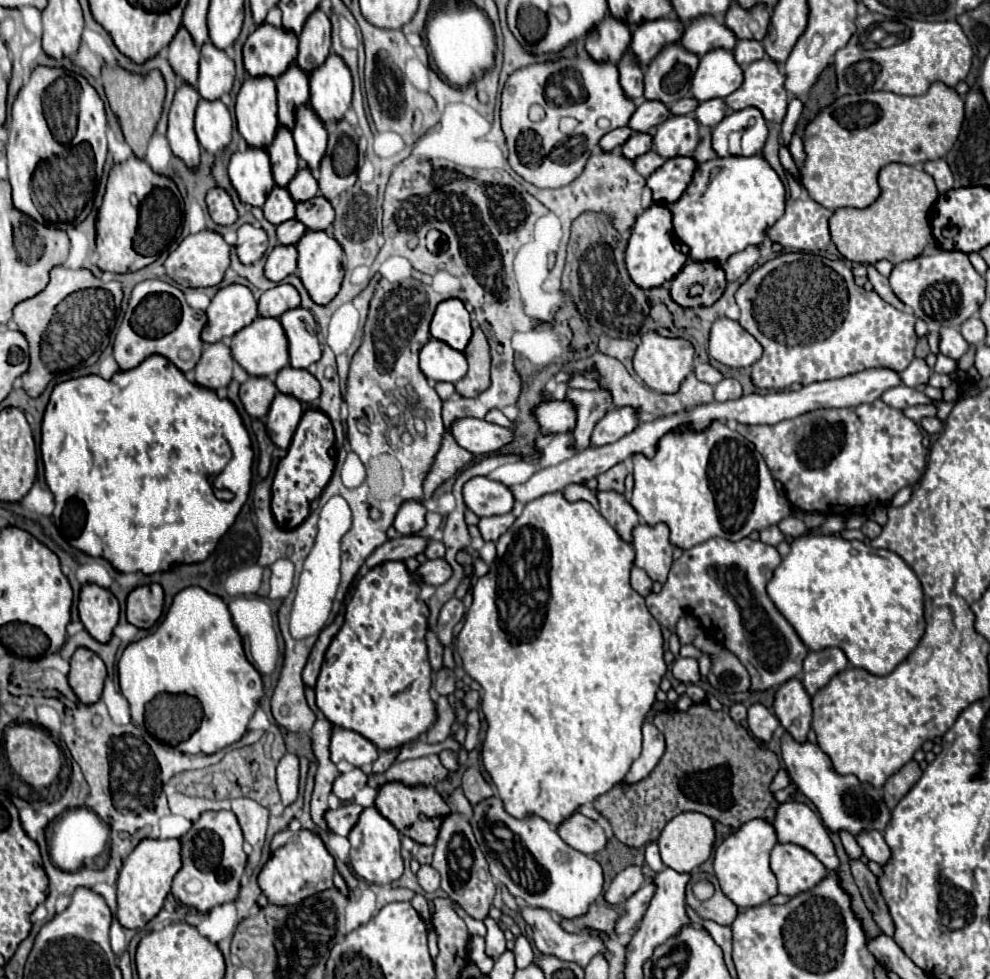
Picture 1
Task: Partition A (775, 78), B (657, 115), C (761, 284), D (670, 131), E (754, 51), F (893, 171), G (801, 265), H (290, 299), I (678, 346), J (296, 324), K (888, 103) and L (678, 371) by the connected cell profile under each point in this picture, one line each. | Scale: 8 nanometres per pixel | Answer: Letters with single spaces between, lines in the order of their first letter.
A
B
C G
D
E
F
H
I L
J
K

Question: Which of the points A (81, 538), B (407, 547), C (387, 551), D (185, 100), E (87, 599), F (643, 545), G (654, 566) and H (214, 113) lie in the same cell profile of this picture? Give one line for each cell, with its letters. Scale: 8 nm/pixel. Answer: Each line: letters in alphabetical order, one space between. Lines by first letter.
A
B C
D
E
F G
H

